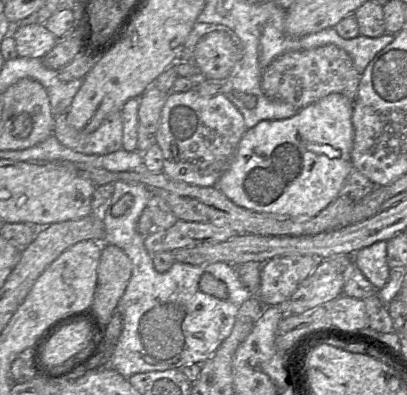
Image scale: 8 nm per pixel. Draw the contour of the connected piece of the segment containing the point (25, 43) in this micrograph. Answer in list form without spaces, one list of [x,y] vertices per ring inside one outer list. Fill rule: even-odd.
[[[30,24],[12,30],[19,57],[43,58],[57,39],[44,24]]]

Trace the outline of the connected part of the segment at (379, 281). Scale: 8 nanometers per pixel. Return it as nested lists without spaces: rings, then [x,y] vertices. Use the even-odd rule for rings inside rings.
[[[377,241],[353,254],[353,261],[364,276],[377,288],[385,286],[390,275],[387,263],[387,241]]]

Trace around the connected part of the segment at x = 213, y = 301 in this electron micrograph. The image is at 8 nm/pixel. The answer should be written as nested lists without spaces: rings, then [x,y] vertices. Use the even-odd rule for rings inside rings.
[[[117,180],[114,183],[114,194],[106,202],[106,206],[100,213],[93,213],[104,222],[105,237],[102,243],[118,246],[132,262],[131,278],[115,311],[120,313],[123,319],[123,328],[110,360],[110,368],[127,379],[138,373],[181,369],[190,364],[205,363],[231,334],[241,304],[255,296],[244,286],[234,266],[224,262],[191,265],[175,261],[167,272],[158,273],[154,268],[152,255],[144,245],[145,236],[137,230],[139,218],[151,196],[147,188],[141,184],[131,185],[123,180]],[[126,194],[133,196],[133,204],[125,214],[114,216],[113,206]],[[204,273],[211,274],[226,285],[227,299],[221,300],[200,291],[199,280]]]

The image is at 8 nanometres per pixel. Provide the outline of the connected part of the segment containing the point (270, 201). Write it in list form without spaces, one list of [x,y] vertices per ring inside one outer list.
[[[331,93],[283,120],[264,120],[248,129],[217,183],[234,204],[257,213],[314,217],[332,203],[353,169],[354,101]]]

